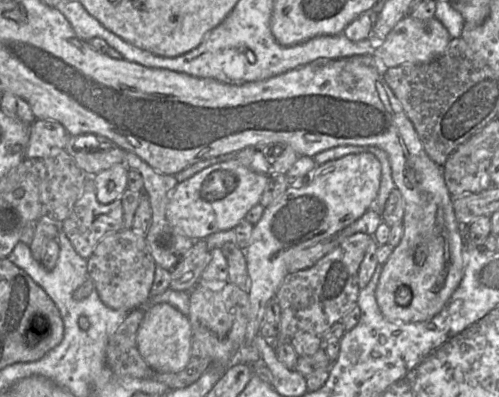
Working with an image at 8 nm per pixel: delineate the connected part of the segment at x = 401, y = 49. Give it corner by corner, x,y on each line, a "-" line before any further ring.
405,16
395,25
383,42
376,43
372,55
384,69
407,63
426,63
440,56
446,50
450,40
448,30
435,17
418,20

